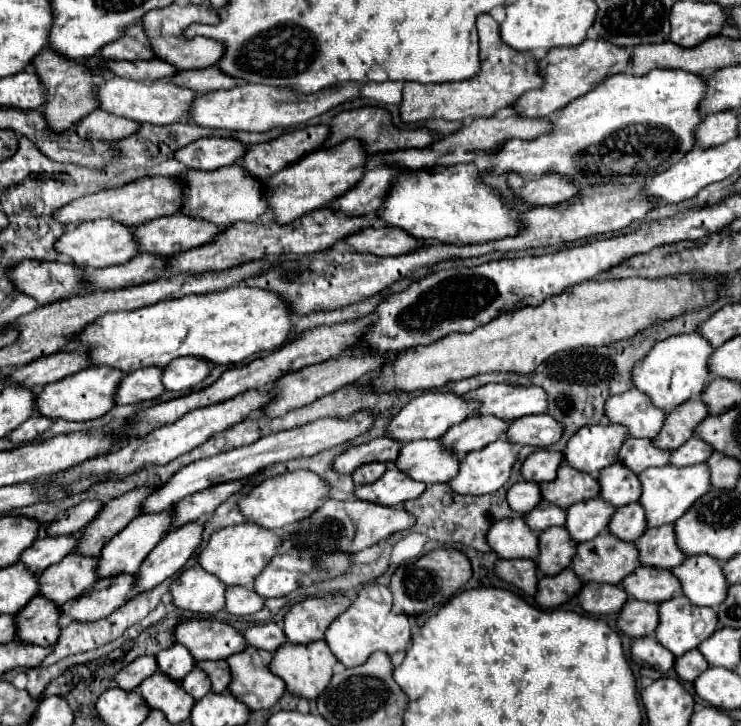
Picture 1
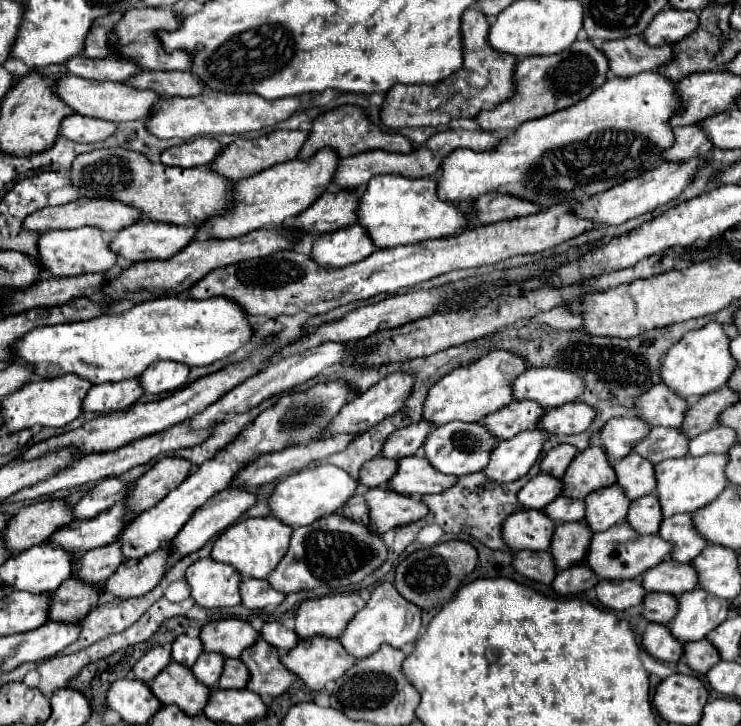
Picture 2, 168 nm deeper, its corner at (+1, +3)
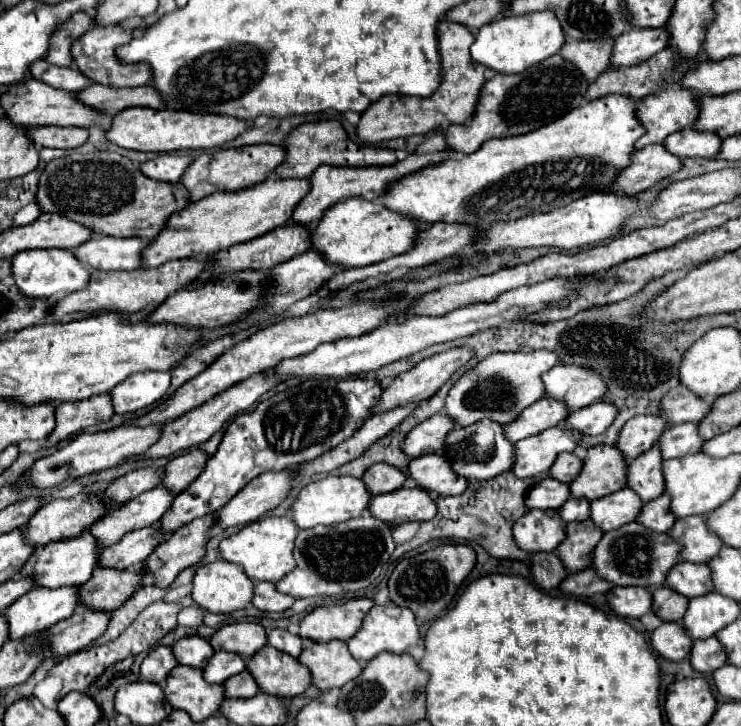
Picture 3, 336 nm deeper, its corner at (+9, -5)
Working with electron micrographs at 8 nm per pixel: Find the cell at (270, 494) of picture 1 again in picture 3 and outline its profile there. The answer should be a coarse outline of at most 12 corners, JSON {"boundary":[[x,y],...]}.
{"boundary":[[329,475],[291,505],[299,529],[359,517],[369,505],[361,479]]}

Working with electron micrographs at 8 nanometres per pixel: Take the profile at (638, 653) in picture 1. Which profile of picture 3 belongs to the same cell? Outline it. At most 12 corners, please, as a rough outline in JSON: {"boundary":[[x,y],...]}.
{"boundary":[[661,623],[651,633],[653,651],[683,661],[693,641],[679,623]]}

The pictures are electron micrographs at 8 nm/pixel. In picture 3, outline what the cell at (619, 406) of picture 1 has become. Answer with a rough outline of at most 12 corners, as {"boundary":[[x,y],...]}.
{"boundary":[[677,385],[659,403],[667,425],[699,423],[709,401]]}

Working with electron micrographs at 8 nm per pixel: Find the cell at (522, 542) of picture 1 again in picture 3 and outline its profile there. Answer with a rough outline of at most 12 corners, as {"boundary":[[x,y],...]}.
{"boundary":[[527,511],[513,525],[519,549],[553,551],[565,527],[557,511]]}

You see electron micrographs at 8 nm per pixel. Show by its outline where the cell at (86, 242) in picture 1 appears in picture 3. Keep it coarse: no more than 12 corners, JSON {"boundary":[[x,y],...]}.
{"boundary":[[71,249],[13,257],[13,279],[29,297],[85,289],[91,269]]}

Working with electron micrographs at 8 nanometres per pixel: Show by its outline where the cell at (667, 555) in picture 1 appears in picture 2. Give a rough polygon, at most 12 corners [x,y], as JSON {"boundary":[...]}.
{"boundary":[[693,515],[663,519],[659,535],[675,543],[671,559],[691,563],[709,545]]}

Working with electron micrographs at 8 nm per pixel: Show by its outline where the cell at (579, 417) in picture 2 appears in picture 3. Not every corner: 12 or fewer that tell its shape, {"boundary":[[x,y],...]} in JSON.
{"boundary":[[605,401],[571,411],[565,429],[599,435],[617,409]]}

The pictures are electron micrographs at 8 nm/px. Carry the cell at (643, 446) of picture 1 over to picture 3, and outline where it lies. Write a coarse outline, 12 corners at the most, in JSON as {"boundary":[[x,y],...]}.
{"boundary":[[697,423],[669,427],[657,441],[663,459],[699,453]]}

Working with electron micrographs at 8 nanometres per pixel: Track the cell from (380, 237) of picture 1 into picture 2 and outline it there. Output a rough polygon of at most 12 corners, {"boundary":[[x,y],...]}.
{"boundary":[[359,225],[315,237],[311,259],[345,267],[375,251]]}

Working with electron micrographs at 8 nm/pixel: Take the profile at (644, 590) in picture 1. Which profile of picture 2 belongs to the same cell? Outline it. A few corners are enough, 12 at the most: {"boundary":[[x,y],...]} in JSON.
{"boundary":[[667,559],[645,571],[647,593],[683,595],[697,587],[693,565]]}

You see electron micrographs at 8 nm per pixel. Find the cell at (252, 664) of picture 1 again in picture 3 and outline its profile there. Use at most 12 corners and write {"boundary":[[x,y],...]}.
{"boundary":[[269,645],[245,659],[261,693],[295,697],[309,671]]}

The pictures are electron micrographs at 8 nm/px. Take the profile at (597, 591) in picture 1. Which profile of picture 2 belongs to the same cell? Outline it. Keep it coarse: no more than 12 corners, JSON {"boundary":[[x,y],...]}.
{"boundary":[[639,579],[599,581],[599,601],[611,611],[641,605]]}

